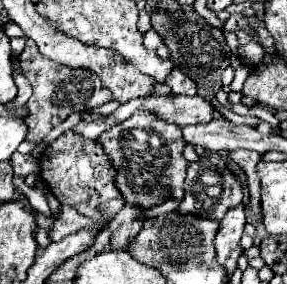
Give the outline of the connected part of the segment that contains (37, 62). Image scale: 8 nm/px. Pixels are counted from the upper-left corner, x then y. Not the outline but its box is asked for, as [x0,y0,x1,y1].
[19,39,112,144]

